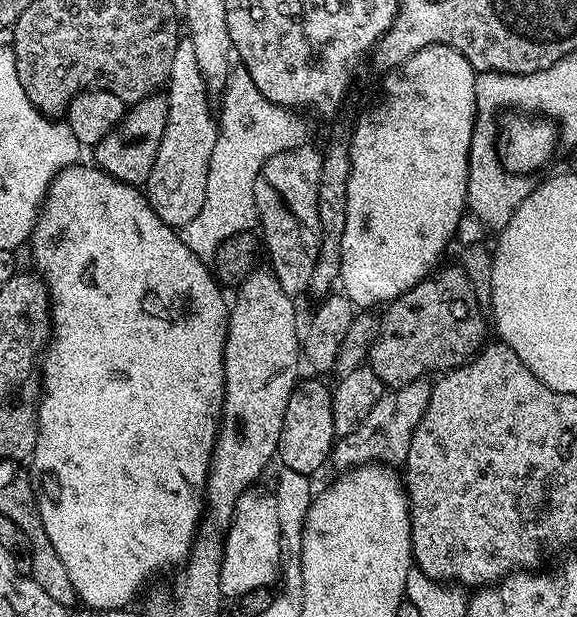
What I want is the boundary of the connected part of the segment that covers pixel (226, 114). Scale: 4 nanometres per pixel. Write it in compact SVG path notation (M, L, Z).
M230 67L225 91L220 93L219 100L217 141L215 150L211 150L207 170L207 198L203 198L203 210L199 210L199 214L195 214L195 218L179 232L181 241L202 258L216 257L227 238L248 232L258 223L255 178L259 178L263 166L272 156L300 149L307 136L297 117L300 115L263 98L259 86L251 82L251 74L247 74L245 68Z

